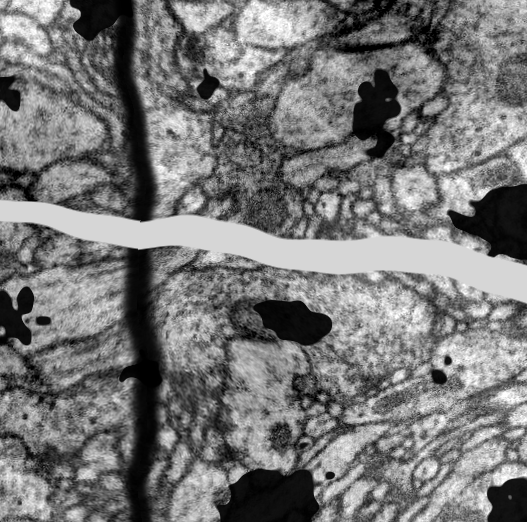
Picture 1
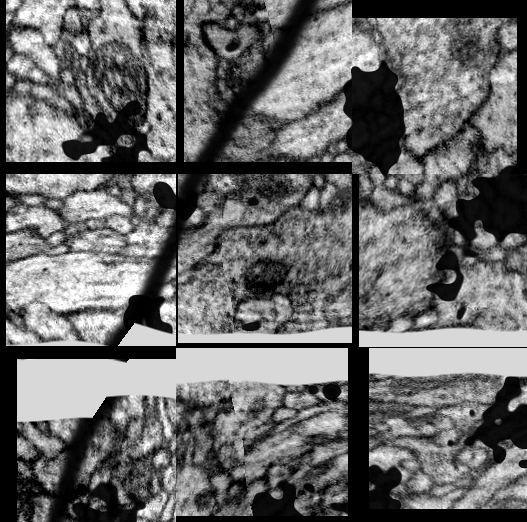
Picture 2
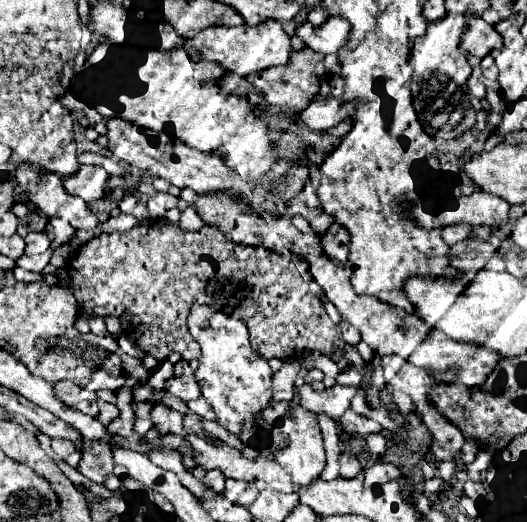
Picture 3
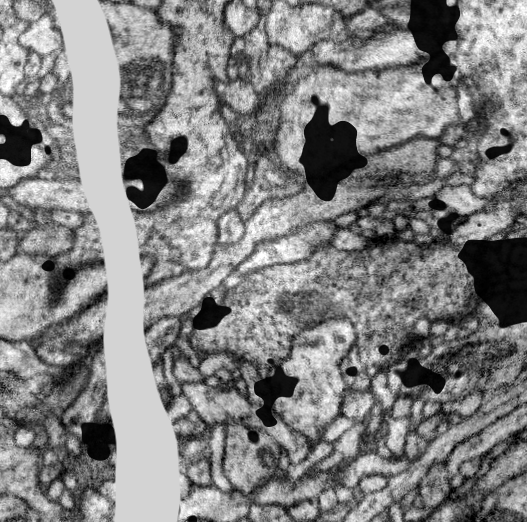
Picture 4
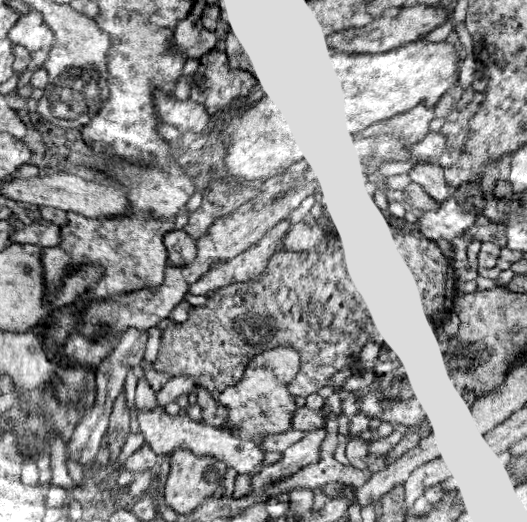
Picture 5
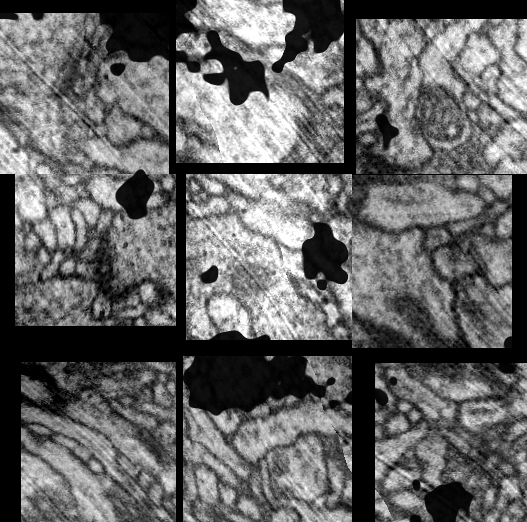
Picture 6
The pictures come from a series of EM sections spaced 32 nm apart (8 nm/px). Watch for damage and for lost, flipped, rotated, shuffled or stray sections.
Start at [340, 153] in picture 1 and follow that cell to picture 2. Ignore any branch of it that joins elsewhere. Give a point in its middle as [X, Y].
[302, 140]

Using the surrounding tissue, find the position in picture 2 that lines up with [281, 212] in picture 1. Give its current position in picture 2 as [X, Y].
[290, 187]

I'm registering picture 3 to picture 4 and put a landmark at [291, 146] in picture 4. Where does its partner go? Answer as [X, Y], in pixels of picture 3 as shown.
[263, 159]

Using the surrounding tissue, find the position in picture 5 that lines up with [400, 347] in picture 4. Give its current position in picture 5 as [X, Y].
[349, 376]

